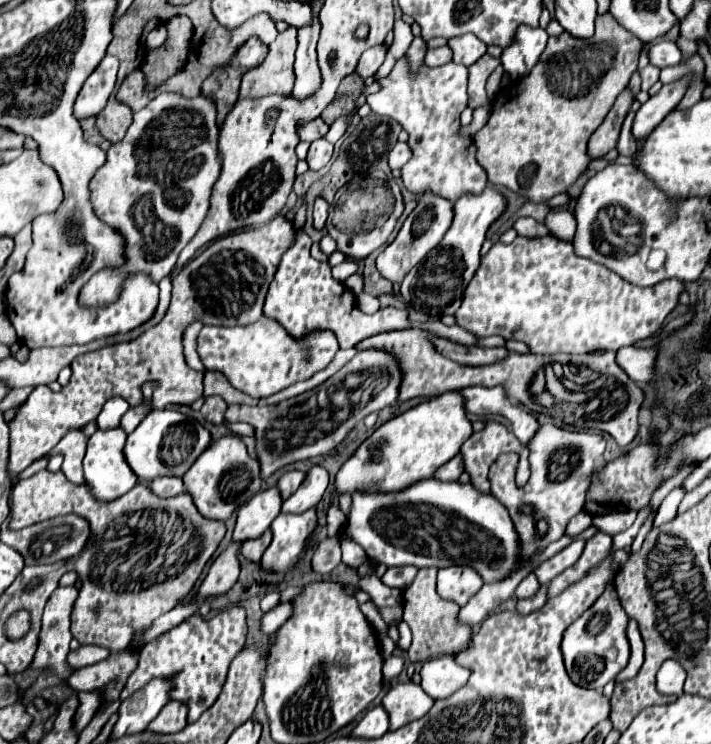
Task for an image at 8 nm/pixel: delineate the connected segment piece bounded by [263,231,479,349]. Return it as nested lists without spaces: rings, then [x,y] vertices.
[[[299,231],[299,239],[295,239],[293,247],[289,247],[289,251],[283,255],[283,259],[277,267],[275,279],[269,287],[265,307],[263,307],[263,315],[277,319],[293,337],[301,337],[301,335],[305,335],[313,329],[331,329],[337,335],[341,349],[349,349],[355,343],[359,343],[359,341],[363,341],[371,335],[383,333],[383,331],[421,327],[421,329],[429,329],[437,337],[447,337],[447,339],[463,343],[463,345],[477,345],[479,343],[477,335],[471,335],[469,331],[465,331],[459,325],[447,327],[441,321],[427,323],[427,325],[411,323],[407,319],[405,309],[385,307],[385,309],[379,309],[373,315],[365,315],[363,311],[359,311],[355,295],[351,291],[347,291],[345,285],[341,285],[339,281],[335,281],[331,277],[329,263],[313,259],[311,253],[309,253],[309,247],[311,247],[311,239],[305,233]]]

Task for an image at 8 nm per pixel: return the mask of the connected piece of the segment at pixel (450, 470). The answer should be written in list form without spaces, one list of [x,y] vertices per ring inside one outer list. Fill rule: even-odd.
[[[457,455],[455,459],[447,461],[447,463],[435,473],[435,479],[439,479],[439,481],[457,481],[461,473],[463,473],[463,461],[461,461],[461,455]]]

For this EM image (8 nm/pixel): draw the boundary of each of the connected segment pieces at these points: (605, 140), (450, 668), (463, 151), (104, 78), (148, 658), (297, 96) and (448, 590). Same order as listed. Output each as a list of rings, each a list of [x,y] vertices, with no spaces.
[[[623,91],[617,101],[613,103],[611,111],[607,113],[605,121],[597,127],[597,131],[591,135],[589,139],[589,149],[587,149],[587,155],[591,161],[595,159],[601,159],[603,155],[607,155],[611,149],[615,149],[617,145],[617,139],[619,139],[619,131],[621,131],[621,123],[631,107],[633,99],[631,95],[627,95],[627,91]]]
[[[451,655],[429,659],[421,667],[421,687],[435,701],[451,697],[467,683],[467,679],[469,671],[459,667]]]
[[[403,55],[395,63],[391,73],[387,77],[379,79],[379,85],[381,85],[381,89],[367,97],[371,111],[395,119],[409,133],[407,143],[413,149],[413,157],[401,169],[401,177],[403,177],[405,187],[411,193],[417,193],[417,195],[431,189],[431,191],[435,191],[435,193],[439,193],[439,195],[443,195],[451,201],[457,201],[463,195],[483,193],[485,187],[487,187],[487,173],[475,157],[475,153],[477,153],[475,143],[471,139],[457,137],[459,117],[461,117],[463,109],[467,107],[467,67],[451,61],[451,63],[445,63],[445,65],[439,65],[439,67],[421,65],[417,71],[413,71],[411,65],[409,65],[409,59]]]
[[[107,55],[99,63],[99,67],[89,75],[87,83],[83,85],[83,89],[75,101],[77,119],[89,117],[89,115],[95,117],[105,107],[105,103],[115,87],[115,81],[117,81],[117,69],[119,69],[119,61],[111,55]]]
[[[229,605],[227,609],[219,611],[215,617],[207,621],[199,613],[195,613],[177,627],[149,641],[141,649],[139,665],[129,677],[127,685],[123,687],[121,699],[127,699],[153,679],[171,679],[173,687],[169,691],[169,697],[173,701],[187,705],[189,707],[187,723],[195,723],[201,717],[201,713],[205,713],[217,701],[229,665],[237,657],[237,653],[243,651],[245,639],[247,639],[247,615],[243,607]]]
[[[315,19],[315,27],[299,29],[299,47],[295,61],[295,87],[291,97],[295,101],[305,101],[321,87],[321,71],[317,65],[317,37],[319,37],[319,21]]]
[[[445,567],[439,569],[437,591],[443,599],[455,601],[457,605],[465,605],[479,589],[483,581],[473,567]]]

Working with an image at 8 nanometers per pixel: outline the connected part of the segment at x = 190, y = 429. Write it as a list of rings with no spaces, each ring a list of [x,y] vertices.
[[[151,411],[127,437],[123,453],[139,483],[149,483],[157,477],[183,477],[209,443],[209,431],[195,419],[179,411]]]

